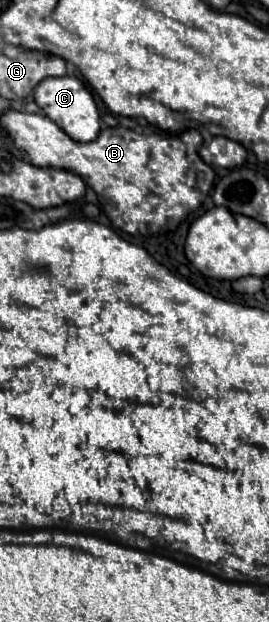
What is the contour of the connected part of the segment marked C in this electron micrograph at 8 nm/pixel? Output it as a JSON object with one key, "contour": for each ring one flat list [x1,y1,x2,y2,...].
{"contour":[[47,77,43,79,37,87,35,87,35,103,45,111,45,115,59,123,59,127,63,127,63,131,67,131,67,135,71,135,71,139,81,141,81,143,89,143,91,139,95,139,95,135,99,135,101,131,101,117,95,105,95,99,91,95,91,91,83,85,81,79,77,77]]}

